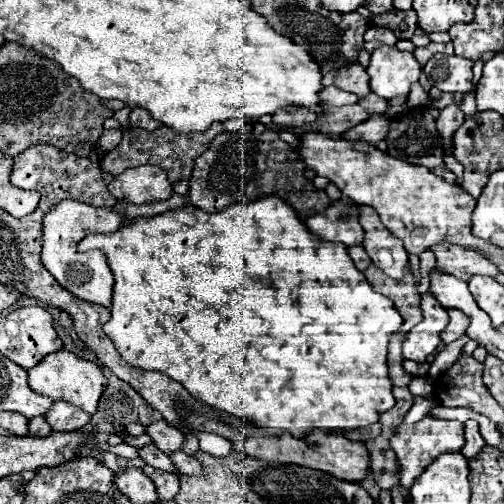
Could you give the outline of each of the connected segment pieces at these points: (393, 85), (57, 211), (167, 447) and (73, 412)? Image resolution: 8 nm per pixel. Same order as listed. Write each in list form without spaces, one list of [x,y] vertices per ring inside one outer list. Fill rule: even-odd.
[[[379,46],[371,54],[367,74],[371,76],[371,92],[391,100],[397,96],[409,96],[411,84],[419,82],[421,64],[415,60],[413,52]]]
[[[61,200],[47,216],[43,218],[43,236],[41,236],[41,262],[53,274],[53,278],[71,294],[101,306],[111,306],[113,294],[113,274],[107,266],[103,252],[77,252],[77,242],[83,240],[89,232],[115,232],[125,222],[125,216],[113,212],[111,208],[93,208],[77,200]]]
[[[159,420],[159,422],[149,424],[147,426],[147,434],[153,438],[155,446],[159,450],[163,450],[165,454],[171,454],[171,452],[181,450],[181,446],[185,442],[185,434],[177,426],[167,424],[165,420]]]
[[[53,402],[51,410],[45,414],[45,420],[53,430],[69,432],[69,430],[81,430],[91,416],[79,408],[73,408],[67,402]]]

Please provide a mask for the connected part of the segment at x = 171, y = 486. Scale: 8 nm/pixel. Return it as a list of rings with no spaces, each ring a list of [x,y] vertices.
[[[145,466],[143,472],[153,480],[161,500],[171,500],[179,492],[179,476],[177,474],[163,472],[163,470],[157,470],[157,468],[151,468],[151,466]]]

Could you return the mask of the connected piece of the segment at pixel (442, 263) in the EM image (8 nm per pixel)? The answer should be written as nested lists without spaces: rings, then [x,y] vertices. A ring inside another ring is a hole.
[[[439,242],[433,246],[433,252],[437,258],[437,268],[459,276],[461,280],[469,280],[473,274],[485,274],[493,278],[499,274],[495,264],[491,264],[485,256],[467,248],[459,248],[457,244]]]

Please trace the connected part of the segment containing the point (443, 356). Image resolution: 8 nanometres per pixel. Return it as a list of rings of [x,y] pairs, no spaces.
[[[465,334],[459,340],[447,344],[444,351],[440,352],[435,360],[431,363],[428,375],[431,378],[436,378],[446,372],[458,359],[462,347],[470,340]]]

